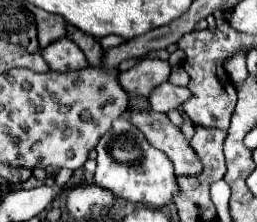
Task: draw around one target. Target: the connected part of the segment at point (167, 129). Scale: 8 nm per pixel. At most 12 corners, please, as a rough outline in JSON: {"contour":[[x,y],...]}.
{"contour":[[129,110],[147,142],[175,174],[201,172],[193,148],[165,114]]}

